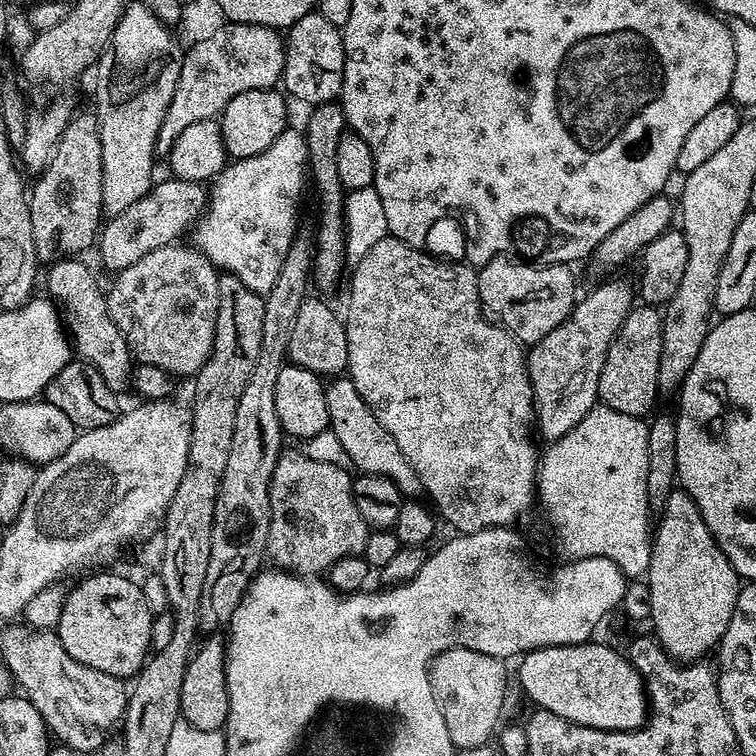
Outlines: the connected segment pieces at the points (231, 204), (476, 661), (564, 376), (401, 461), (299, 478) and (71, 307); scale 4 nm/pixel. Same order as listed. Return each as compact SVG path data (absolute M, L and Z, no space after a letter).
M292 131L278 134L272 145L262 150L262 154L254 154L235 163L225 163L224 169L211 181L210 199L194 228L194 246L216 269L229 276L236 276L240 282L250 286L250 290L261 294L266 294L270 286L274 286L278 270L282 270L282 262L286 262L286 252L290 250L294 235L292 211L296 208L296 184L306 180L308 144L299 131Z
M451 648L437 656L428 669L430 686L440 701L446 730L450 730L450 742L454 742L457 750L482 746L497 735L500 711L504 708L504 691L508 688L504 664L501 657L486 654L479 648Z
M608 280L593 292L579 297L572 313L546 338L531 345L527 353L528 377L532 387L534 428L551 442L570 434L582 418L598 403L598 378L606 354L626 318L634 307L634 288L624 280Z
M332 378L327 381L324 393L328 411L328 427L334 434L338 434L342 447L346 450L346 454L350 454L350 459L354 462L356 472L378 474L382 478L390 478L390 482L398 486L398 490L405 498L419 497L422 489L414 466L410 466L406 454L402 454L390 430L386 430L386 426L382 426L382 422L374 418L374 410L370 410L362 394L358 394L358 386L354 386L350 378Z
M300 450L281 451L270 482L272 517L266 553L267 559L273 560L277 569L290 572L293 576L316 578L327 573L334 566L334 562L342 558L363 556L370 529L362 514L358 514L352 481L353 477L349 472L338 466L330 466L330 462L314 462L314 458L306 458Z
M65 258L55 261L48 272L47 295L58 305L65 329L75 355L86 363L94 365L98 374L106 378L106 386L118 394L129 387L134 371L134 357L128 348L122 330L110 318L108 297L102 291L96 276L83 264L80 258Z

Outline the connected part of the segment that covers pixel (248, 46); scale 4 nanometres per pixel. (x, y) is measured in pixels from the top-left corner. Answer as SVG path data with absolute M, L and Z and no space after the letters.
M225 23L217 32L207 33L192 49L183 53L178 74L178 86L174 86L174 98L170 98L170 106L166 110L166 118L162 118L162 126L158 130L156 151L167 154L174 146L178 134L186 130L193 122L202 122L219 117L224 107L238 94L246 94L246 90L262 90L276 88L284 74L284 50L286 40L277 29L258 26L257 24Z

